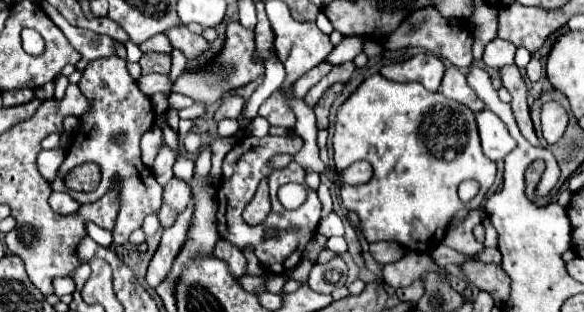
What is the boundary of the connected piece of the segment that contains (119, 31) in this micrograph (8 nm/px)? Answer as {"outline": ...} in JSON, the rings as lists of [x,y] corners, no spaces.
{"outline":[[[108,17],[102,18],[102,22],[104,25],[104,30],[100,31],[100,34],[109,35],[111,38],[123,44],[129,41],[129,36],[118,23],[112,21]]]}

